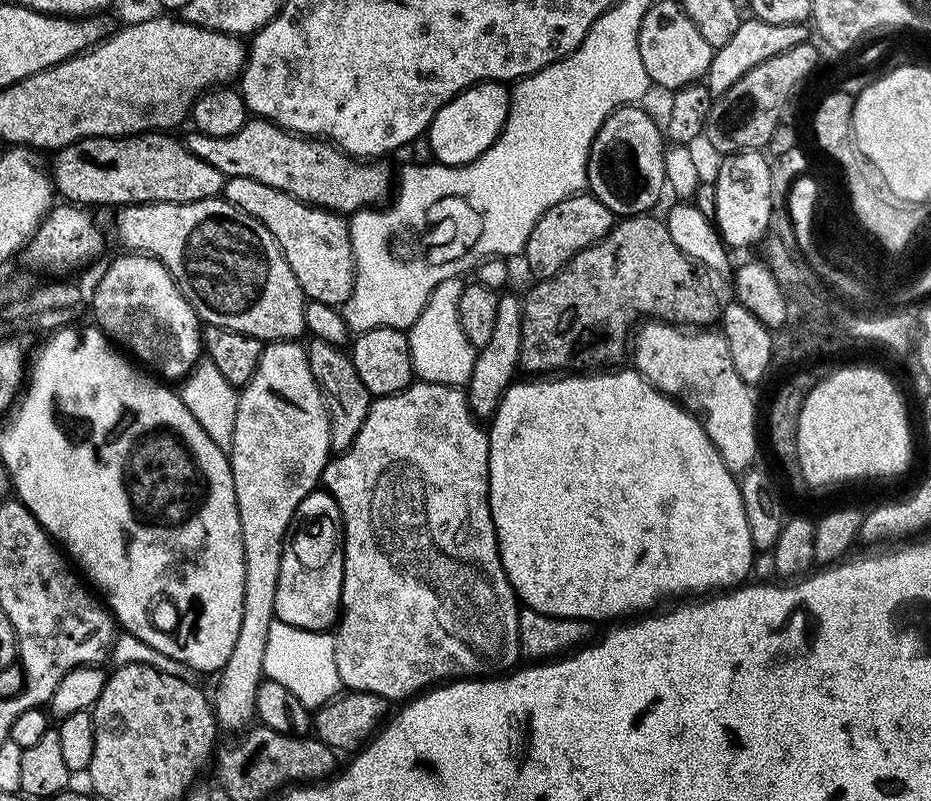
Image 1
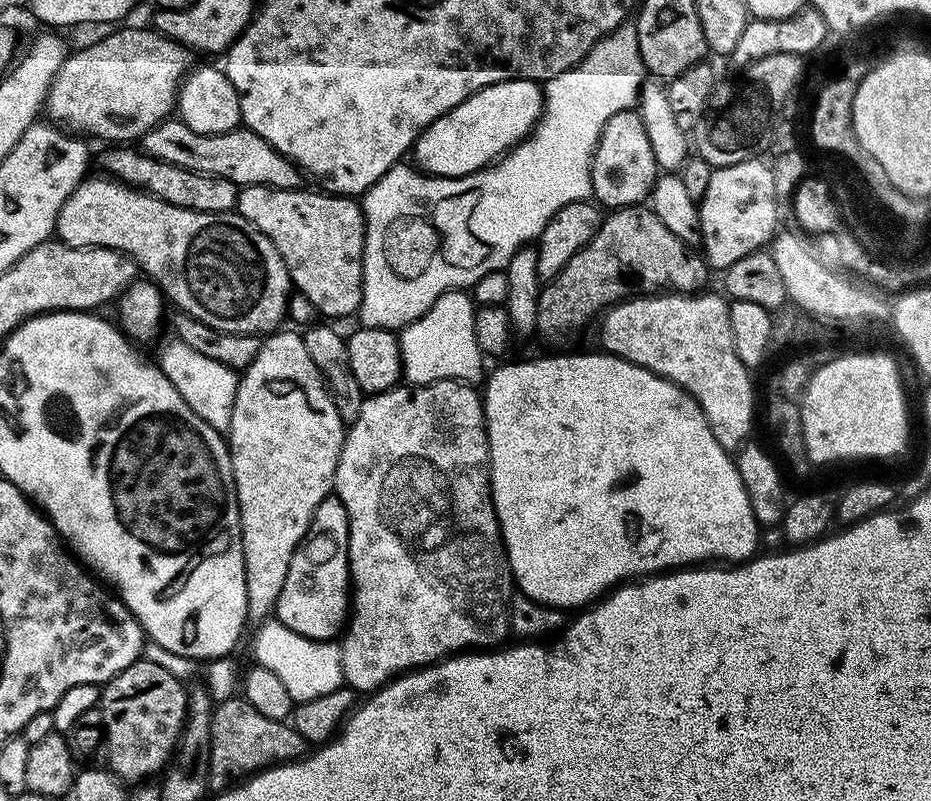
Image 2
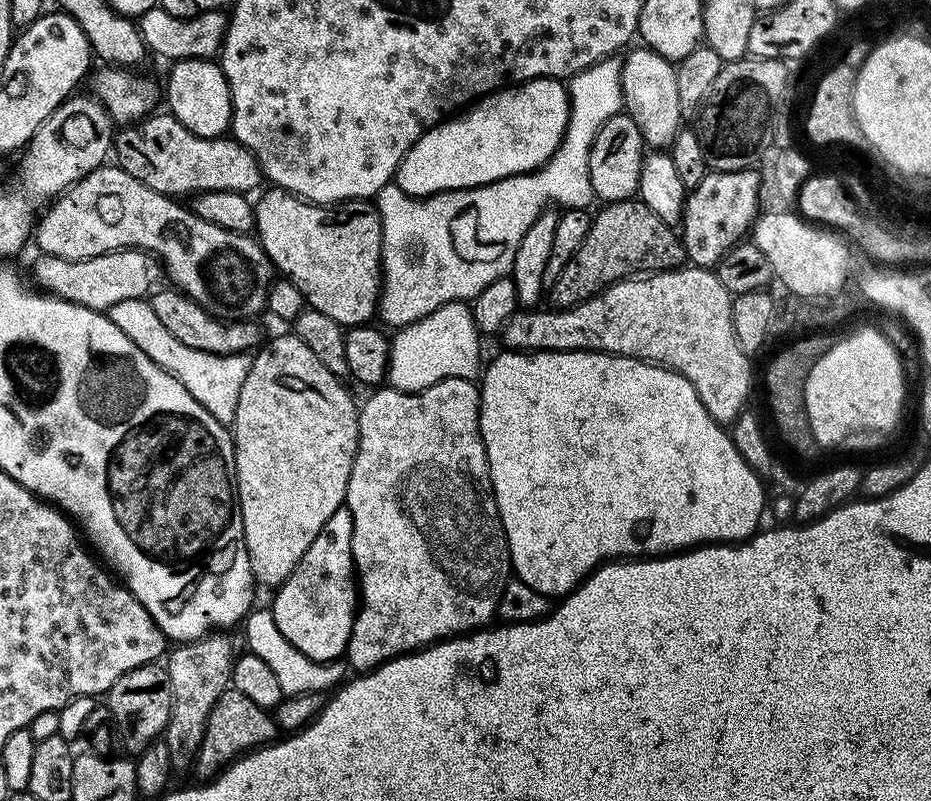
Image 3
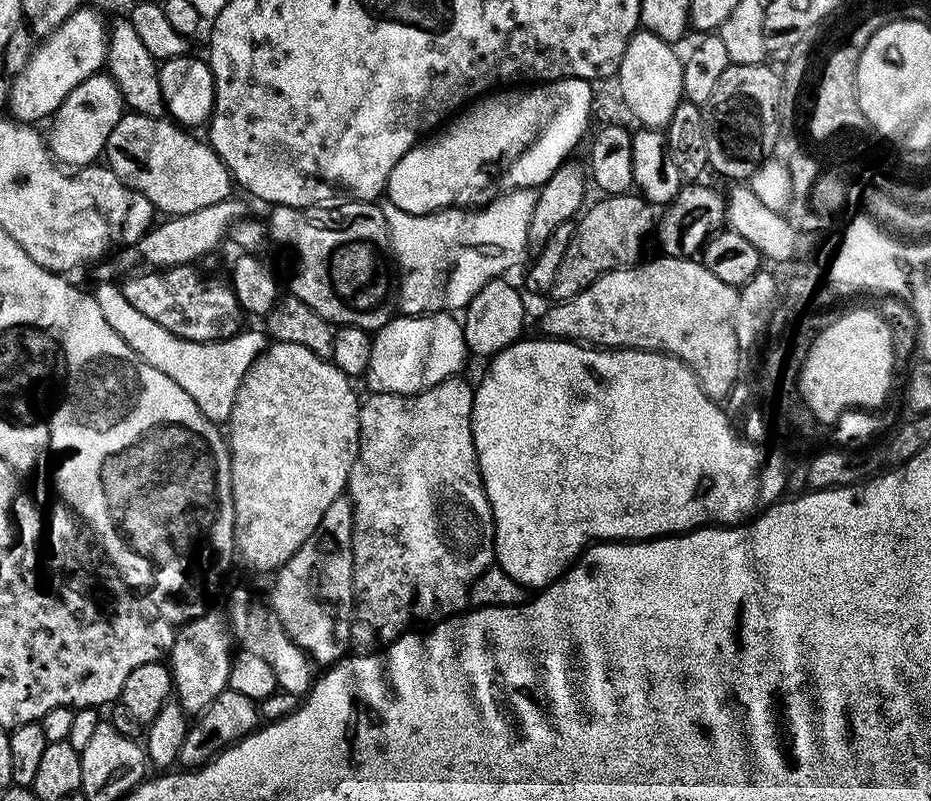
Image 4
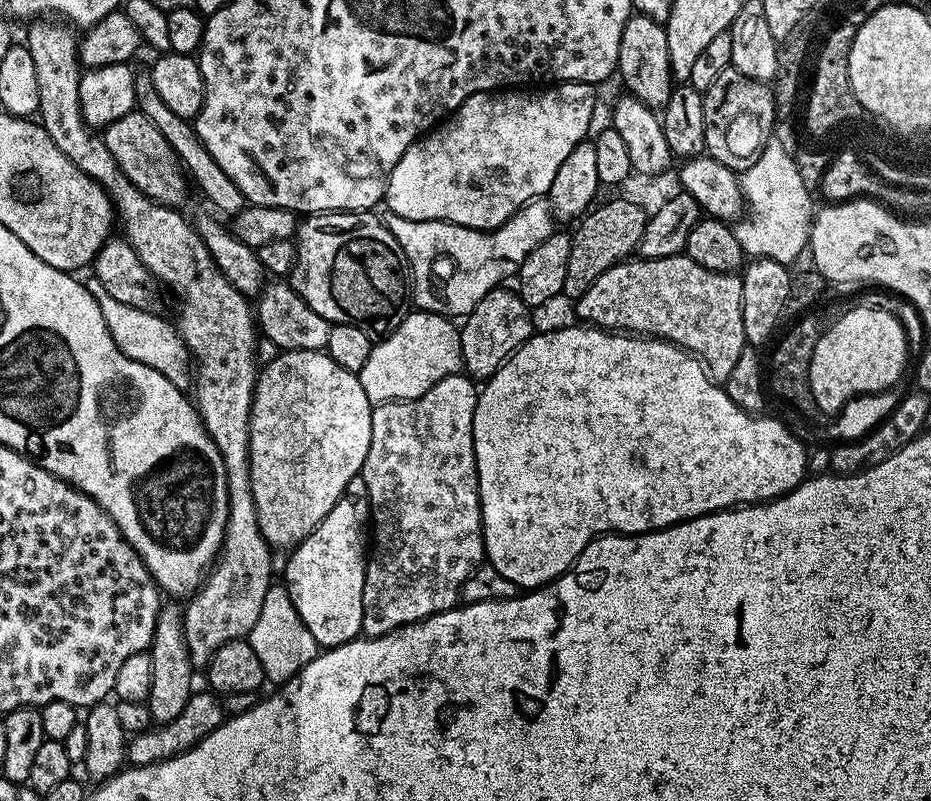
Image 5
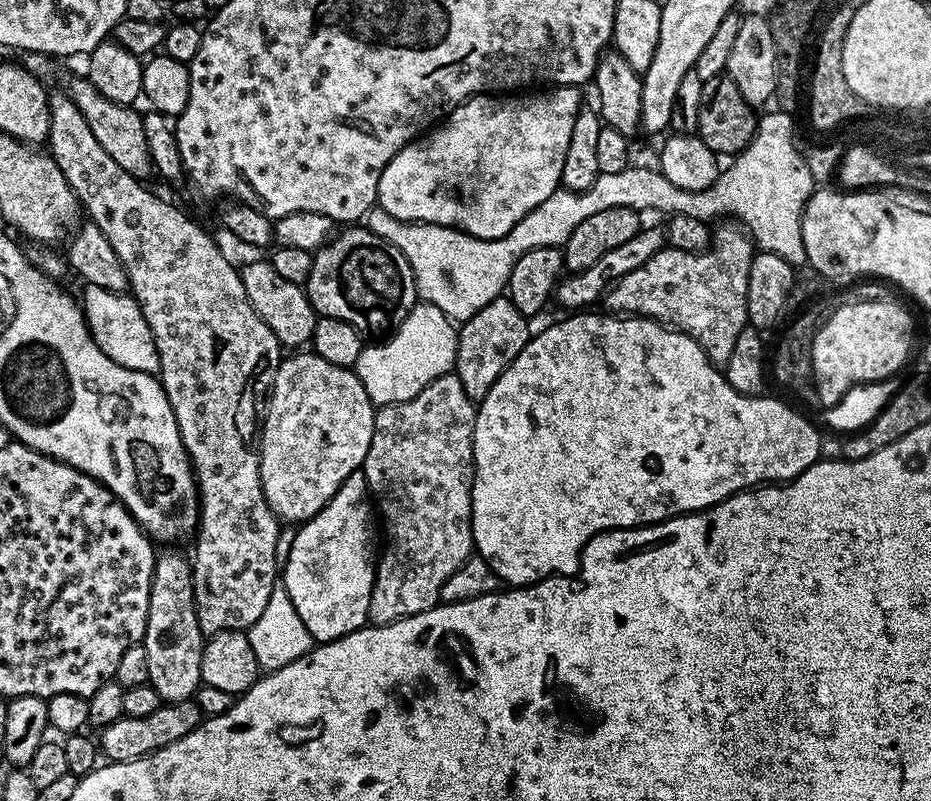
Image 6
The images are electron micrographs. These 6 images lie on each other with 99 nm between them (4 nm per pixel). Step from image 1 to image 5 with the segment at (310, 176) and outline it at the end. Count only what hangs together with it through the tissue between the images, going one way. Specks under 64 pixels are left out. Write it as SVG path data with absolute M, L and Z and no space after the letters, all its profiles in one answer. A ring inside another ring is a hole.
M133 110L108 125L103 129L102 139L122 174L126 174L126 178L130 178L133 186L142 190L144 196L169 206L180 206L187 198L190 180L181 165L181 160L166 138L159 133L157 126L154 126L154 122L139 110Z

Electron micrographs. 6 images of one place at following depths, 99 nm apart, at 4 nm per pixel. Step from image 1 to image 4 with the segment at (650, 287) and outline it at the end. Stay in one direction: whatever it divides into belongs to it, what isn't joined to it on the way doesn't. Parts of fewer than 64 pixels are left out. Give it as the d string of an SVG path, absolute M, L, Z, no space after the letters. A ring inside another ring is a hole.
M605 195L600 199L604 200L598 201L592 209L589 207L575 225L572 241L562 258L562 266L558 266L558 278L551 291L551 295L556 296L557 301L568 300L578 295L583 288L589 288L599 276L605 276L616 268L631 268L645 255L643 252L648 239L653 239L654 208L643 196Z

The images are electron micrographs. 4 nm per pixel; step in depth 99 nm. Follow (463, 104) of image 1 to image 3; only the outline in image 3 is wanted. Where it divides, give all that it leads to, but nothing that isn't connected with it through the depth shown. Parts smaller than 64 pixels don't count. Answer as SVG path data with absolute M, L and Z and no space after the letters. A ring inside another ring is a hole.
M527 80L525 84L481 96L467 110L441 120L429 132L422 134L422 138L418 138L418 142L414 142L412 149L402 158L394 183L407 196L423 198L439 192L477 188L502 178L534 172L558 150L564 132L568 129L569 107L568 89L559 80Z

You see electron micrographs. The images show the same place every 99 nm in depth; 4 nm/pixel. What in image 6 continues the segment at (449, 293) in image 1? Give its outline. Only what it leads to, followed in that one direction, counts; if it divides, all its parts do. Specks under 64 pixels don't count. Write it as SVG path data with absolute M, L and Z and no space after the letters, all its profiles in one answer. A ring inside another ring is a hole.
M418 302L387 339L362 350L354 371L369 400L376 406L400 404L414 398L439 376L449 375L456 366L457 335L457 325L438 306Z

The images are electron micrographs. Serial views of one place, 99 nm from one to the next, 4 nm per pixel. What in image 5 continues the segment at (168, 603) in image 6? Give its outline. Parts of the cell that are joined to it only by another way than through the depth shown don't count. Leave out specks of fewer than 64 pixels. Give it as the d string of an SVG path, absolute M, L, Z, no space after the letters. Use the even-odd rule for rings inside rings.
M161 603L160 610L156 613L156 625L152 635L150 651L154 679L150 682L150 694L146 703L156 724L165 724L178 718L178 714L185 708L186 702L192 697L194 691L194 685L192 685L194 665L184 641L184 613L181 605L176 604L179 603Z

